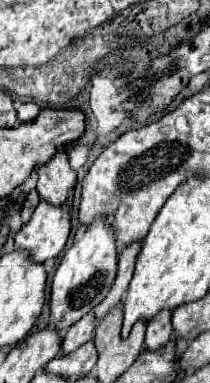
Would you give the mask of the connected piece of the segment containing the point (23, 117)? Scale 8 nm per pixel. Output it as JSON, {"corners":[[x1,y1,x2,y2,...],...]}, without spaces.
{"corners":[[26,102,26,104,18,104,18,122,22,124,28,124,28,122,34,122,36,116,38,116,40,108,32,102]]}

